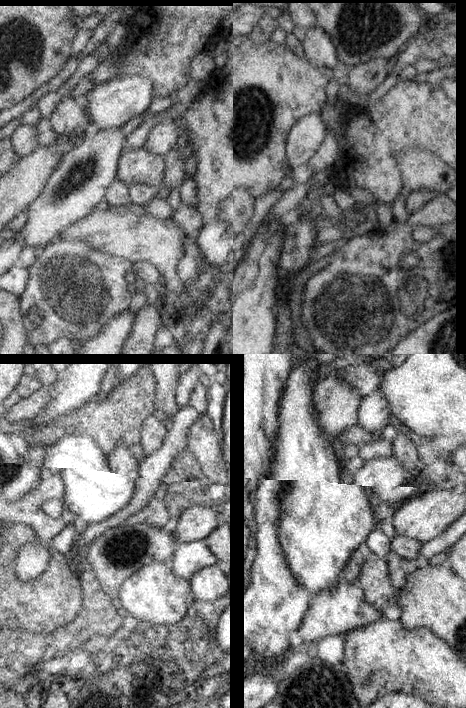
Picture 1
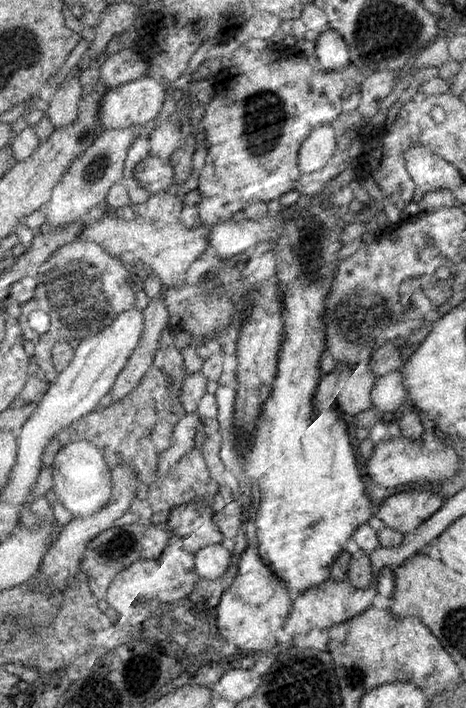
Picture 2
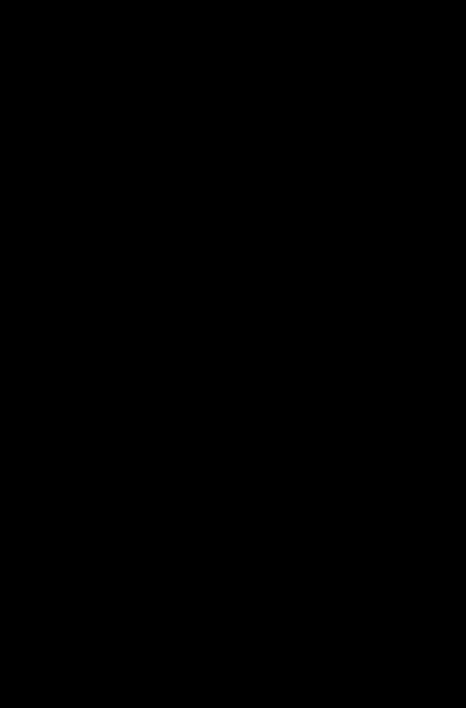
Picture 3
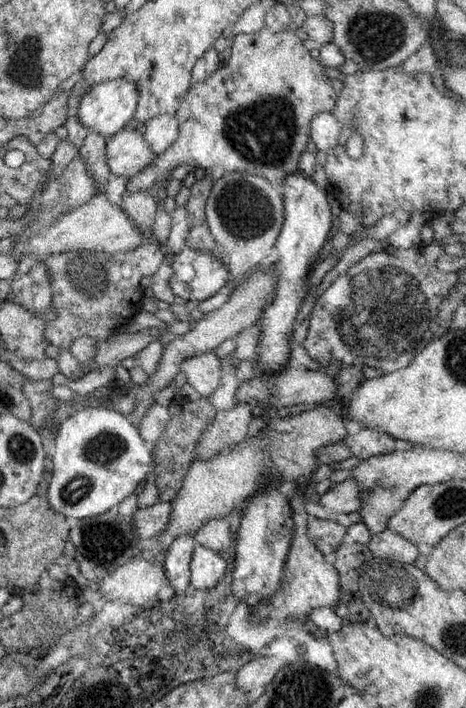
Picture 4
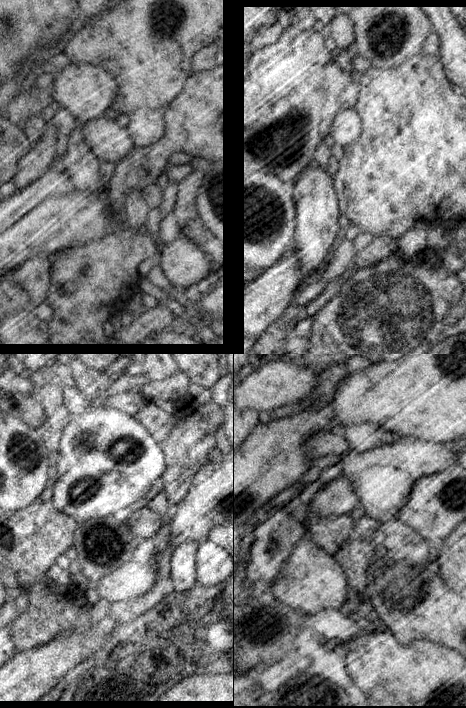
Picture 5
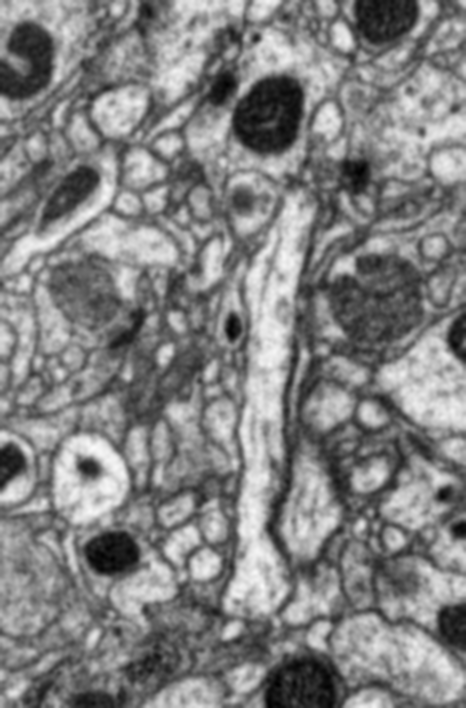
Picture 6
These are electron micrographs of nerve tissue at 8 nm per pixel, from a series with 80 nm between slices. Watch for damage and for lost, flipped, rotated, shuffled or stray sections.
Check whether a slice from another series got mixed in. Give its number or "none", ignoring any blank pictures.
none

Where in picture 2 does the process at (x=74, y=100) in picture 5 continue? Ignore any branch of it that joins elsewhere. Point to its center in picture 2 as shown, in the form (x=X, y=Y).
(x=138, y=102)

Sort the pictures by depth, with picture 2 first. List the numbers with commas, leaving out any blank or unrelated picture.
2, 1, 6, 4, 5

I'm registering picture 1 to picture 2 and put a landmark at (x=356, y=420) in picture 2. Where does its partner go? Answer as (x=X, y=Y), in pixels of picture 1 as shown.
(x=347, y=431)

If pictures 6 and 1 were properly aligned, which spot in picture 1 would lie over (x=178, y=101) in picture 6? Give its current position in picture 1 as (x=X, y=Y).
(x=168, y=97)

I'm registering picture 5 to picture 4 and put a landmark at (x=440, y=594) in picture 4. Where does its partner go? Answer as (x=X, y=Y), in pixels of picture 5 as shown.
(x=454, y=593)

